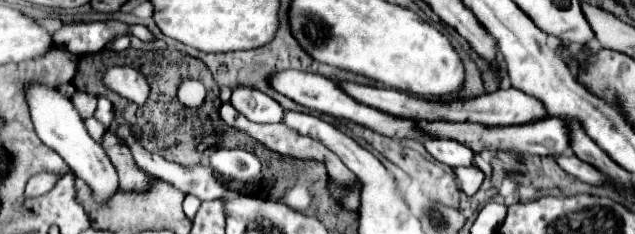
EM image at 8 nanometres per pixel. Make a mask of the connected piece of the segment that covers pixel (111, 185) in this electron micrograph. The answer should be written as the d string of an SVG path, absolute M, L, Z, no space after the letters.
M38 82L26 84L24 96L26 96L28 108L30 108L30 118L32 118L34 132L38 134L38 138L48 148L58 152L60 158L70 166L72 172L76 172L78 178L88 182L88 186L92 188L94 202L106 204L118 190L118 174L116 174L112 162L108 160L108 156L104 154L102 146L98 146L86 132L84 120L78 114L78 110L74 108L72 100L68 96L64 96L58 88L50 88L50 86L44 86Z

